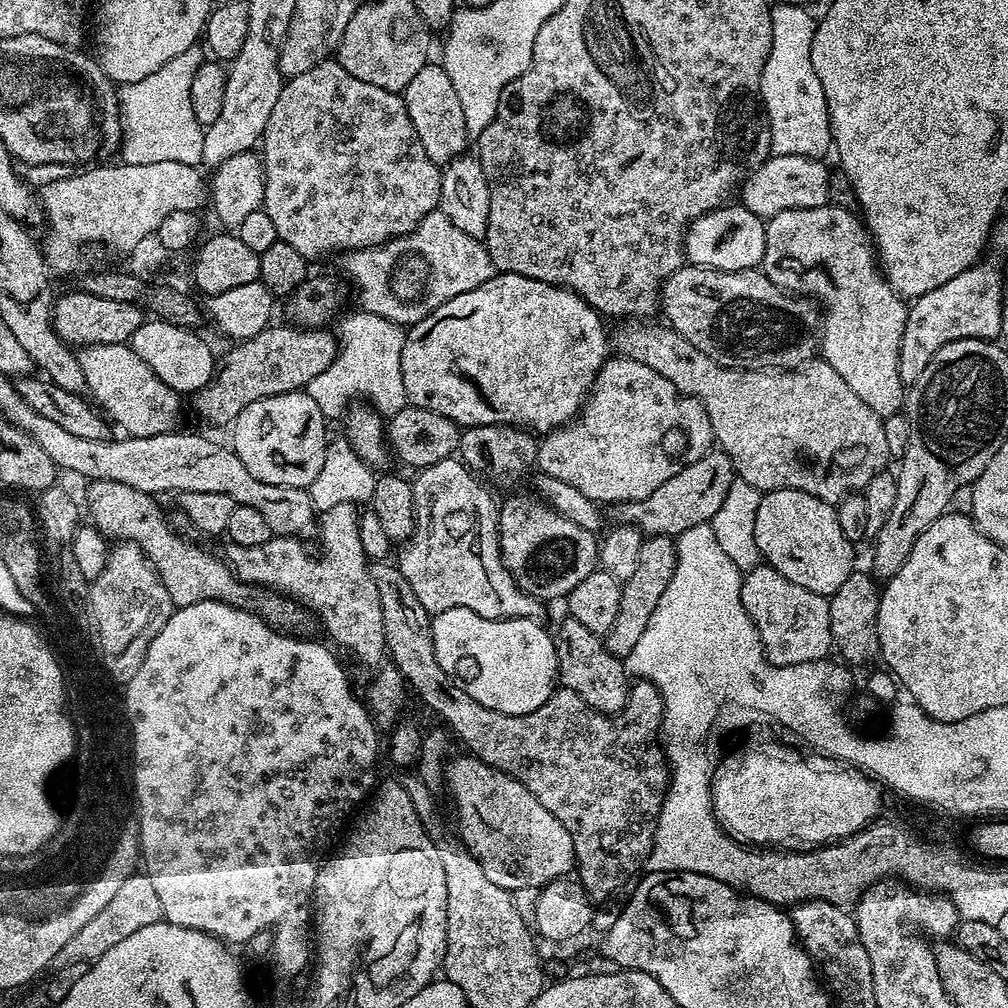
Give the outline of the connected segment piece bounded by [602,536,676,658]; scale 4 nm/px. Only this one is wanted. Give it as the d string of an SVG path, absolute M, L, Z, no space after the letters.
M649 536L645 539L642 550L638 550L638 566L634 574L623 581L620 589L618 618L614 618L614 626L610 626L607 636L602 640L610 654L626 658L630 650L634 650L638 638L642 638L642 630L646 630L646 622L650 622L650 614L654 612L658 598L662 598L662 590L666 590L666 586L670 584L675 565L676 545L673 537Z

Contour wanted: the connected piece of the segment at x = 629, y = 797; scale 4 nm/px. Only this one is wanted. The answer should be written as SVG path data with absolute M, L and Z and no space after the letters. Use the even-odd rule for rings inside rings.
M372 562L368 565L368 573L374 582L374 586L378 590L378 598L382 606L382 618L384 619L384 647L387 655L392 656L391 663L402 674L405 685L409 689L416 691L416 696L433 712L436 716L441 716L443 723L453 737L456 736L465 744L467 751L473 756L477 756L482 762L486 762L495 768L501 768L507 776L514 777L518 782L522 782L522 786L526 786L526 790L530 790L530 794L534 794L534 798L538 798L538 802L542 802L542 806L546 806L546 810L550 810L550 814L554 814L554 818L558 818L558 822L562 822L562 826L566 826L566 834L570 834L570 838L574 842L574 854L576 855L575 875L578 877L580 884L586 890L588 899L593 902L599 900L608 900L639 868L643 869L648 862L648 855L652 849L654 842L654 834L656 833L656 823L660 817L662 810L662 802L668 793L668 781L670 779L670 769L668 766L668 758L664 755L662 747L662 733L660 731L660 723L664 720L664 703L660 697L660 692L648 680L637 679L631 685L628 693L628 700L624 703L624 707L619 712L611 714L606 712L598 712L586 702L582 702L582 698L578 698L578 694L574 694L574 690L560 686L553 691L550 698L546 698L546 702L542 702L542 706L538 706L538 710L534 710L530 714L502 714L498 710L490 710L486 706L482 706L482 702L474 702L474 698L470 698L452 683L452 679L442 670L442 666L438 666L438 658L434 654L434 638L432 637L432 616L422 606L422 602L418 602L414 590L410 590L410 582L406 582L406 578L400 572L399 567L392 562Z

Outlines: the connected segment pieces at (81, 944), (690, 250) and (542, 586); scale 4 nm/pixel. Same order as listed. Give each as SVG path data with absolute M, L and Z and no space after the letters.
M147 874L130 875L126 882L122 882L118 894L110 898L110 903L97 916L90 918L90 922L86 922L86 926L82 926L82 930L78 930L78 934L74 934L74 938L70 938L70 942L66 942L62 950L58 950L55 967L65 968L71 964L83 964L102 958L106 950L118 946L118 942L123 942L129 934L134 934L134 930L142 930L142 926L150 926L163 919L162 901L154 891L154 882L150 882Z
M728 202L722 208L710 210L694 218L694 222L688 225L688 230L684 233L684 254L687 263L698 268L717 268L723 272L737 272L747 268L759 269L764 263L764 251L766 250L764 226L765 221L761 217L746 210L739 202Z
M512 496L499 505L498 534L500 557L510 570L514 582L535 600L547 602L566 598L582 578L598 568L598 536L590 530L582 530L578 522L562 518L539 498Z

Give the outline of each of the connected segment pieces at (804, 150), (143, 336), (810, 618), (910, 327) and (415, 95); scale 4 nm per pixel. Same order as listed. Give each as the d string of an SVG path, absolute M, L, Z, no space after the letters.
M776 4L772 10L772 49L764 63L760 83L760 99L764 102L764 114L772 131L772 152L775 155L827 157L832 148L832 127L826 106L826 94L822 94L822 82L814 74L814 62L810 62L810 46L816 33L817 21L804 8L796 4Z
M148 318L134 331L130 346L138 358L142 358L142 362L146 362L146 366L150 366L150 370L154 370L162 382L166 382L166 386L181 394L195 394L210 382L212 373L218 367L217 357L212 357L211 346L198 333L165 320Z
M753 568L741 579L742 606L760 635L768 661L778 666L794 666L802 662L825 659L833 651L830 634L829 597L819 596L798 582L790 582L773 568Z
M984 263L973 264L971 268L958 274L958 278L950 278L950 282L938 286L938 290L930 290L911 301L898 358L898 374L905 386L911 386L916 381L918 374L926 370L926 366L942 346L966 338L991 341L997 339L1004 284L1000 281L999 270Z
M430 62L422 66L422 70L414 74L410 86L404 88L402 95L406 114L410 114L410 122L414 122L414 130L418 130L418 142L422 142L422 150L426 150L430 162L443 166L469 151L466 117L443 63Z

